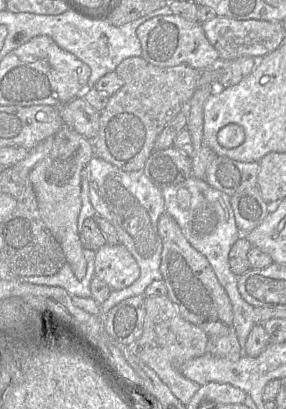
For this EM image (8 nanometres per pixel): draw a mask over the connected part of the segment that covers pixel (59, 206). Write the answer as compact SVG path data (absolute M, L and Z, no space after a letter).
M65 124L53 139L50 153L30 171L30 181L43 222L60 243L66 262L71 266L74 275L81 280L87 269L84 246L78 232L78 217L82 207L81 172L94 156L93 142Z

